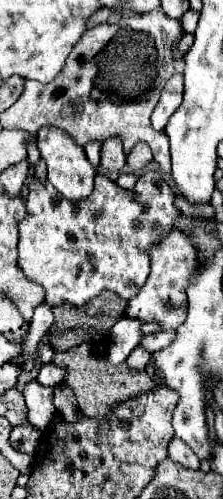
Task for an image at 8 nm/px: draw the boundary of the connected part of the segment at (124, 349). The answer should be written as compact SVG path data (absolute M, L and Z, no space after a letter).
M120 318L112 330L112 344L110 344L110 354L108 354L108 362L112 366L124 362L128 358L128 354L140 344L142 340L142 332L140 332L142 322L138 320L130 320L130 318Z

